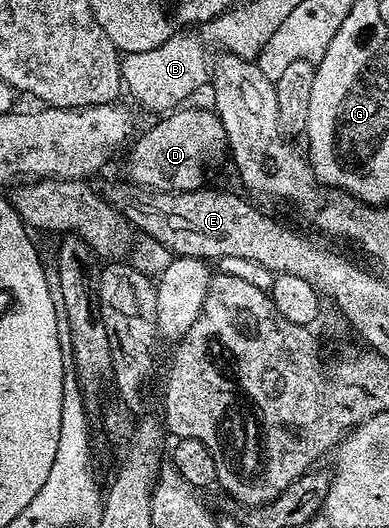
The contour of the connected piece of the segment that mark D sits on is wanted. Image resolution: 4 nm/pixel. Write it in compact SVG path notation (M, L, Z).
M180 107L156 122L135 138L136 146L128 157L127 180L158 193L191 193L205 184L204 168L225 159L229 152L226 131L219 115L211 108Z

